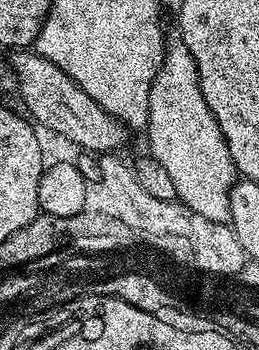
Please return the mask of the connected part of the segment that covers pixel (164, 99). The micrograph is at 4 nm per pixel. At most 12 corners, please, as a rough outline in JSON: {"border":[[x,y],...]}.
{"border":[[179,33],[150,85],[148,147],[176,199],[231,220],[238,172]]}

